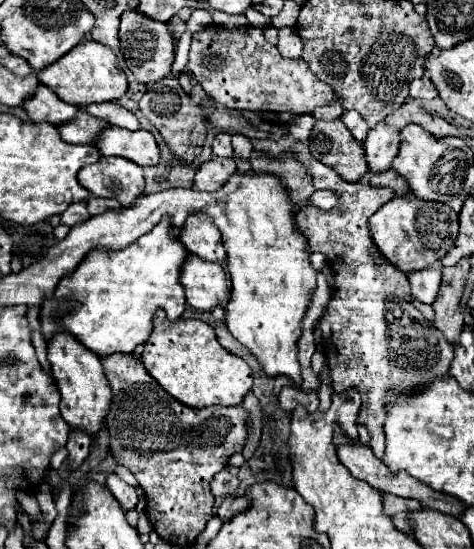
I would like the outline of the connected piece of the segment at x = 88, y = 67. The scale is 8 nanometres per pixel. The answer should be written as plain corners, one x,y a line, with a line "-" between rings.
85,40
71,54
65,54
55,66
47,66
37,74
39,82
49,86
63,102
73,106
87,106
93,102
119,100
127,92
127,78
117,68
117,58
109,46
97,44
95,40

